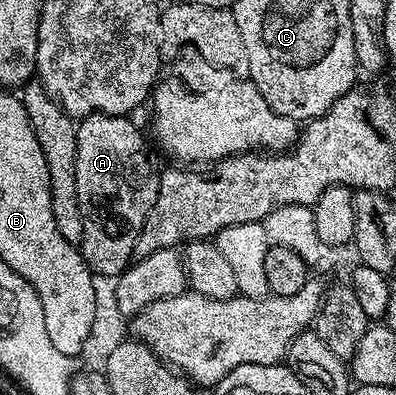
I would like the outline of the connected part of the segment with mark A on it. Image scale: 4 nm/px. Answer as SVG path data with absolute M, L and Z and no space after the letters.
M93 112L82 117L75 129L77 134L77 202L83 205L83 260L96 277L118 278L132 263L135 243L141 226L157 202L160 169L151 161L144 129L138 128L127 116L110 116Z

